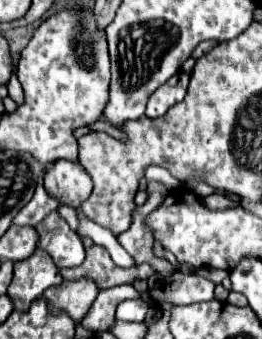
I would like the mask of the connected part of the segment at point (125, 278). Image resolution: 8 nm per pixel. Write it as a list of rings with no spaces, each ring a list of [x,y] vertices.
[[[92,245],[86,249],[86,259],[82,265],[72,267],[72,269],[60,269],[60,275],[68,281],[72,279],[92,279],[98,289],[110,289],[116,285],[130,285],[136,279],[148,279],[154,273],[154,269],[148,263],[142,263],[132,269],[122,269],[116,267],[114,261],[110,259],[108,251],[104,247]]]

